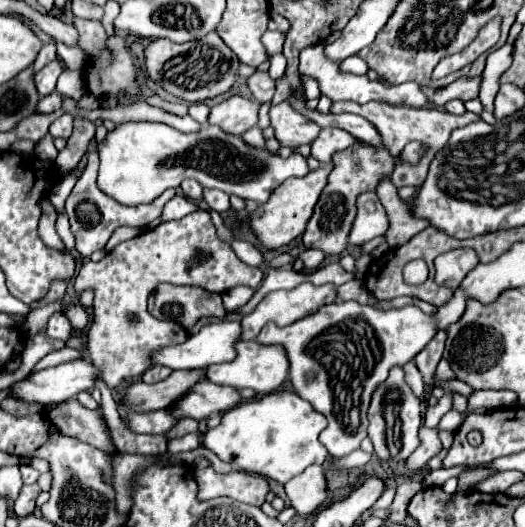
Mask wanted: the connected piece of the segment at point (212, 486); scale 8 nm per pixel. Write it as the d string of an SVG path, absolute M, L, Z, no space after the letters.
M211 465L205 469L197 469L195 481L199 485L201 499L213 499L213 497L227 495L241 503L261 507L269 493L269 483L261 475L253 475L245 471L217 473L215 469L211 469Z

